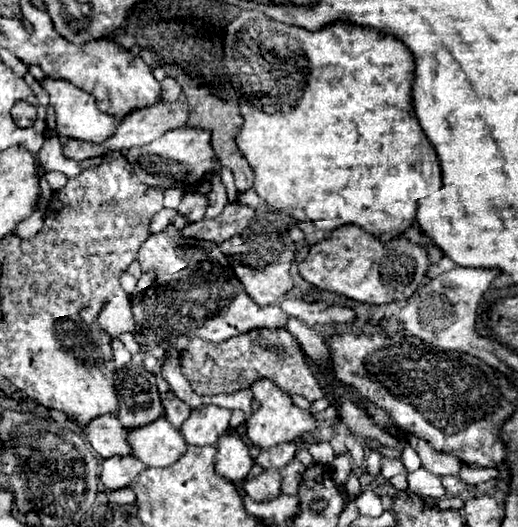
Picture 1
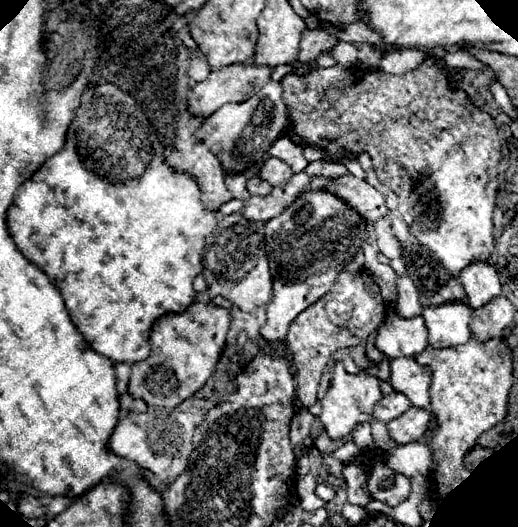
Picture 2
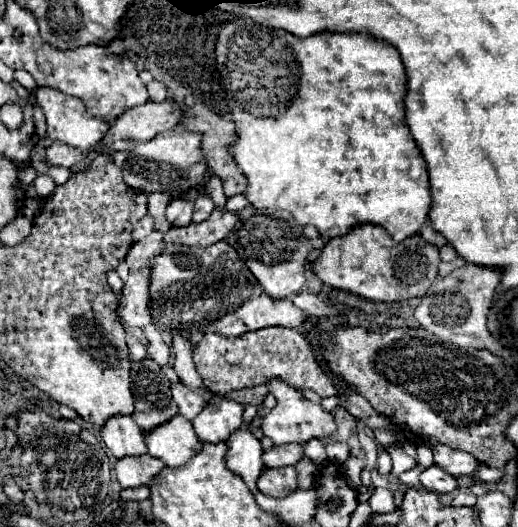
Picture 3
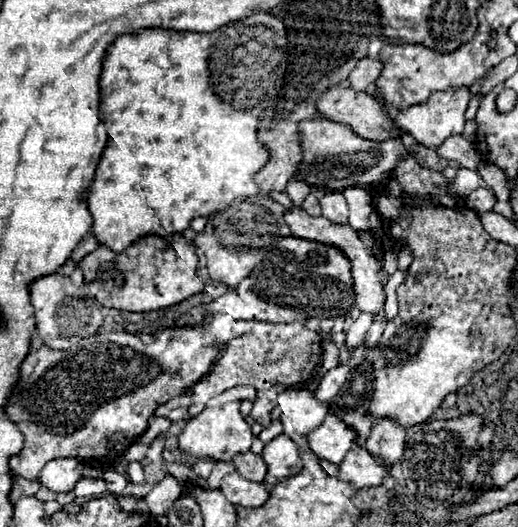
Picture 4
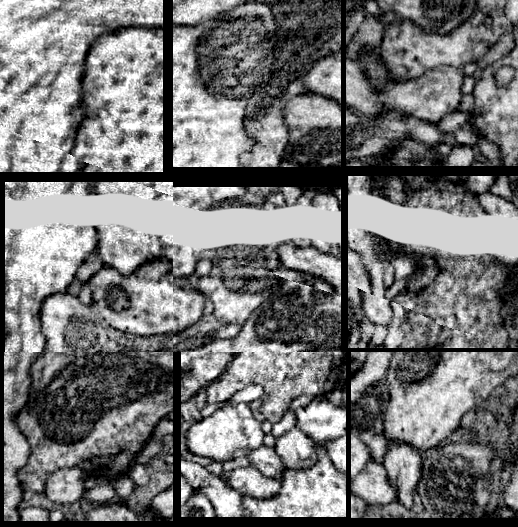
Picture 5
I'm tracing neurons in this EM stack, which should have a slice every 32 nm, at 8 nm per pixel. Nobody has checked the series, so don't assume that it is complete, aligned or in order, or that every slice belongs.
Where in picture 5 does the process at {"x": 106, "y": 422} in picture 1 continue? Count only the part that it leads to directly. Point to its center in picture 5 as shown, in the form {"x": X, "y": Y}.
{"x": 403, "y": 465}

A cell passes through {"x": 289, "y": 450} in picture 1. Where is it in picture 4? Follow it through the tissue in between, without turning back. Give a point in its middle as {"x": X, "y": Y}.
{"x": 252, "y": 466}

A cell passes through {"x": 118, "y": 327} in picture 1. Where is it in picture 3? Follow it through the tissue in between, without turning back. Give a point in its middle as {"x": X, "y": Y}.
{"x": 132, "y": 312}

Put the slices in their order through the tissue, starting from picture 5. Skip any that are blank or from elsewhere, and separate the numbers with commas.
5, 4, 2, 3, 1

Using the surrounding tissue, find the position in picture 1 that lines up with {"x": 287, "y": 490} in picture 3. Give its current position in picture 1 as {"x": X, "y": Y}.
{"x": 274, "y": 494}

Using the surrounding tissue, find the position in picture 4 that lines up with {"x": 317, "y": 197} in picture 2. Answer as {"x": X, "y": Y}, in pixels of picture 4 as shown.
{"x": 342, "y": 254}

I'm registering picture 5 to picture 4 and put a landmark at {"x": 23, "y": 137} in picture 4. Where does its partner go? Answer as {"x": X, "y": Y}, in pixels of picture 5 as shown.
{"x": 0, "y": 113}

